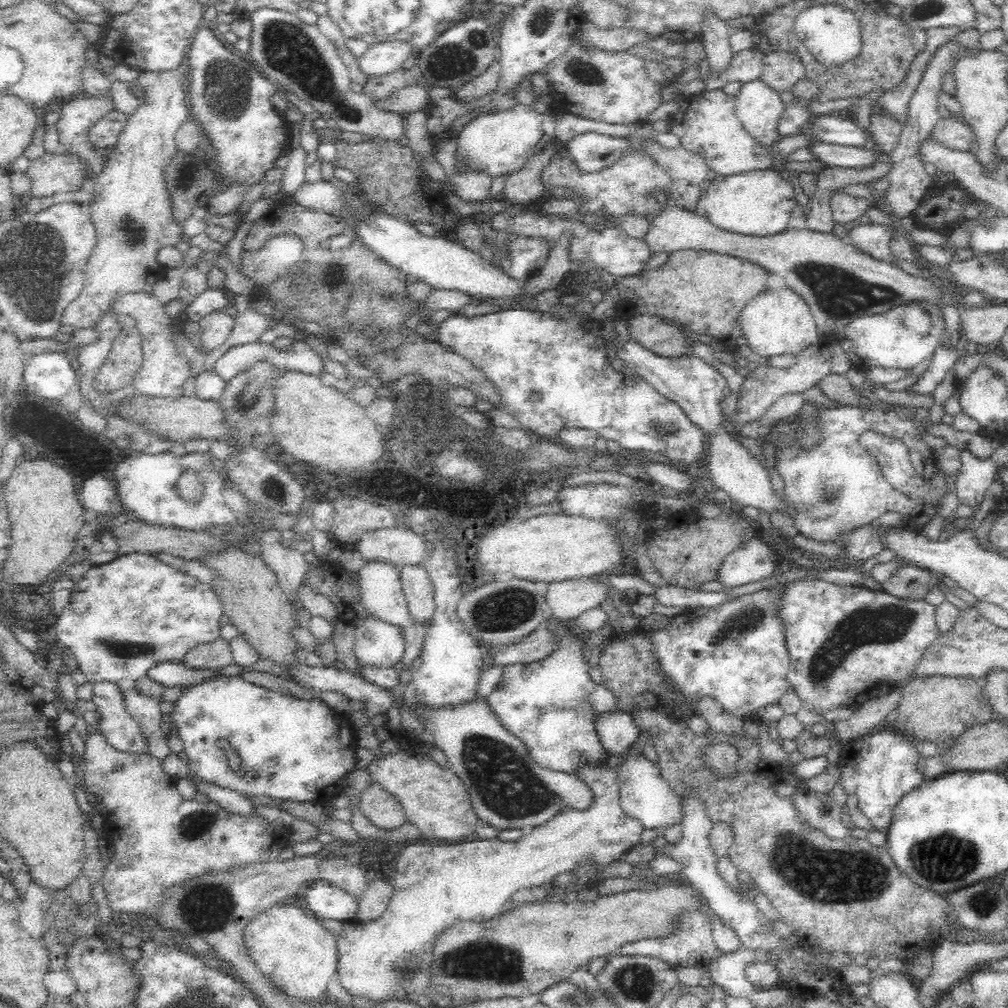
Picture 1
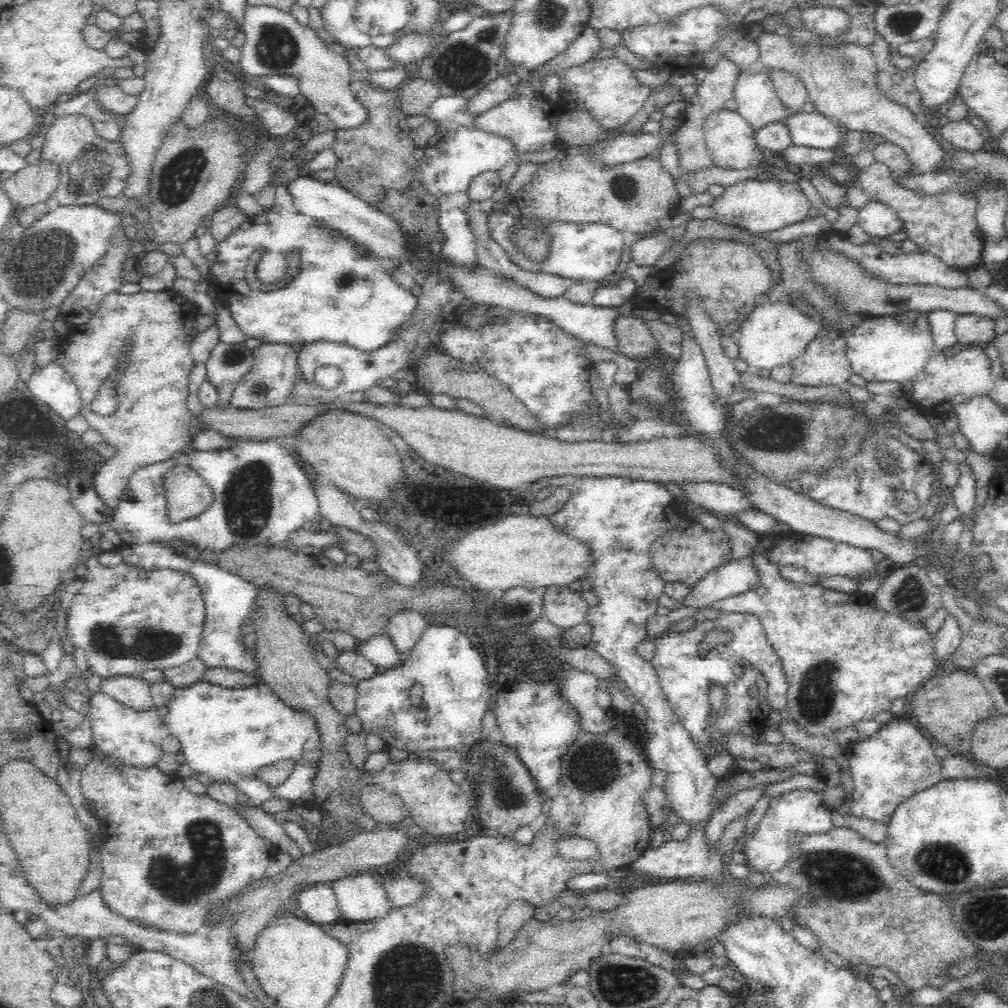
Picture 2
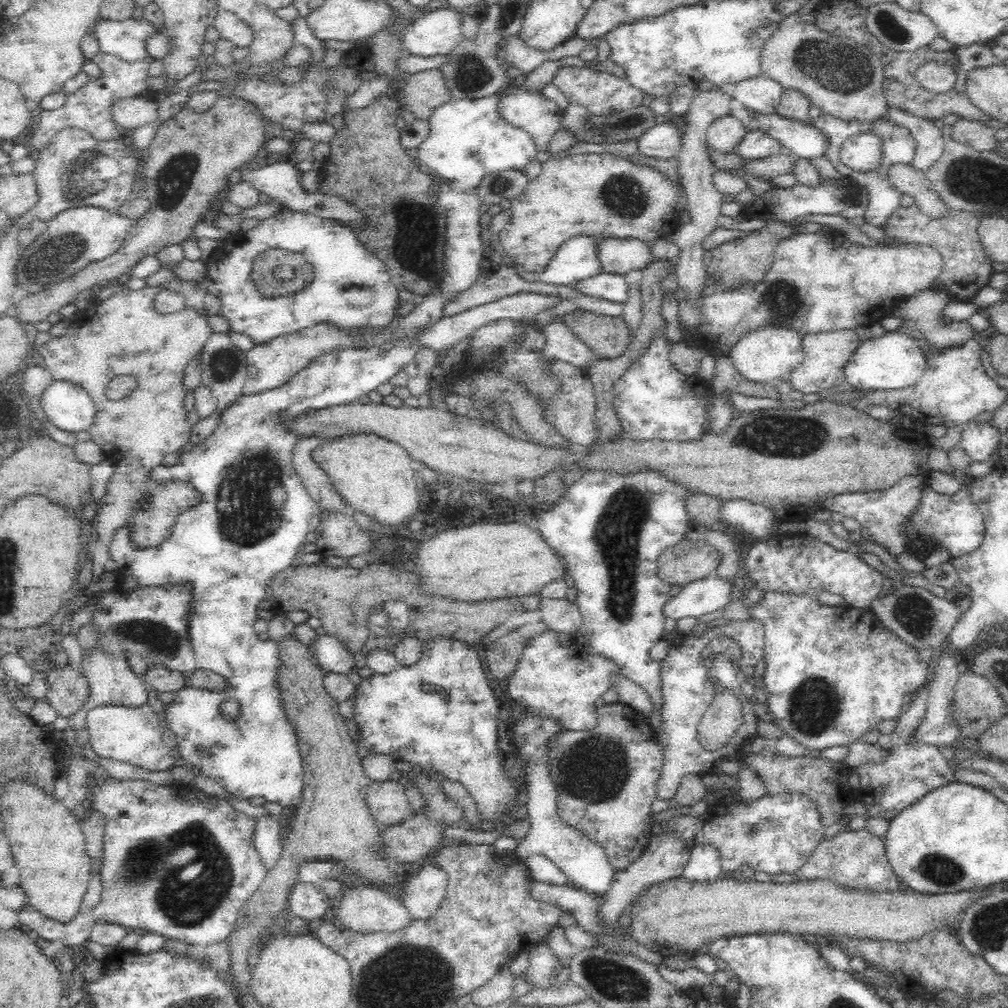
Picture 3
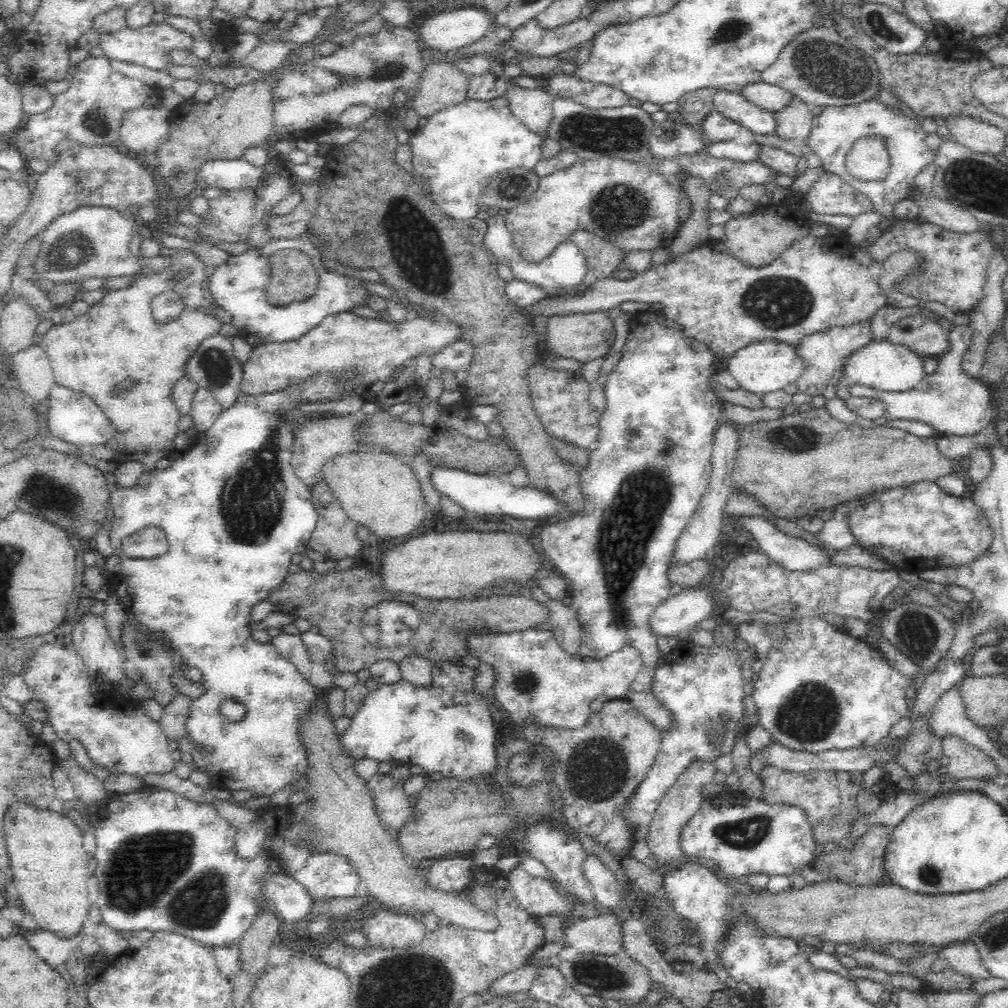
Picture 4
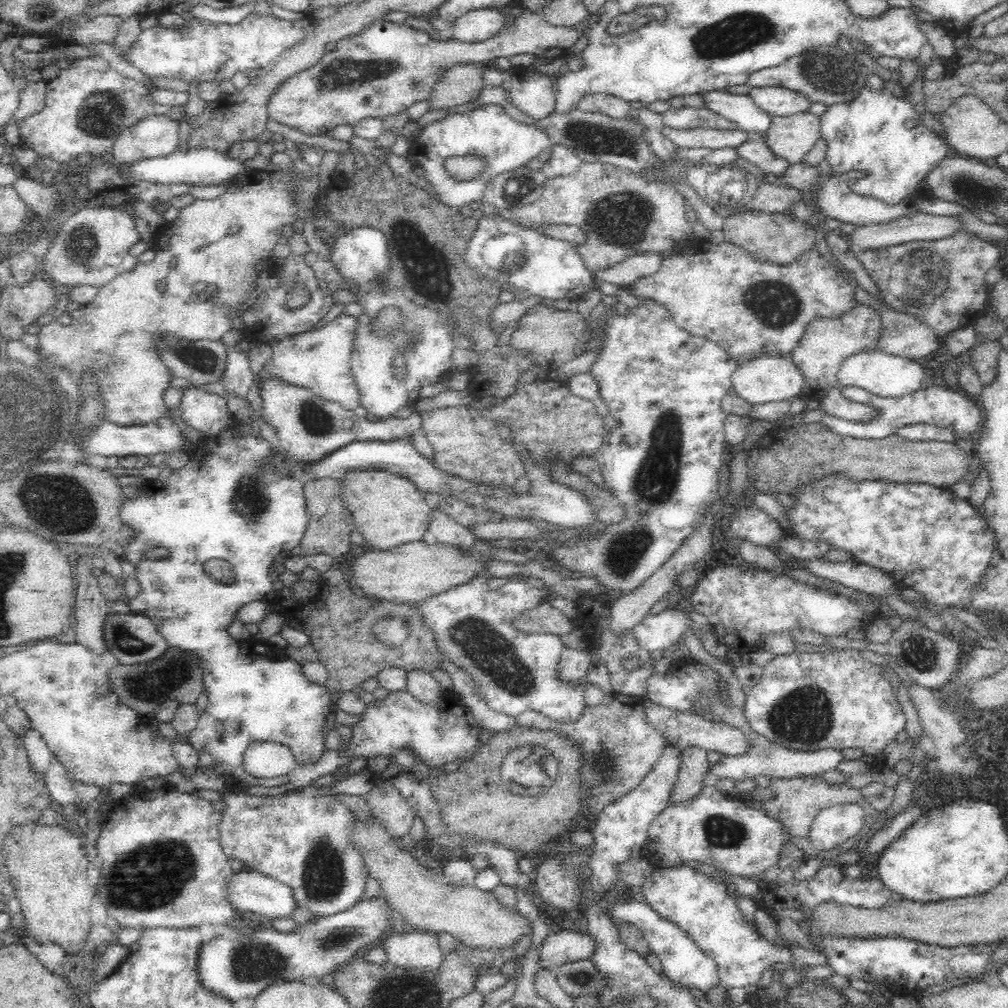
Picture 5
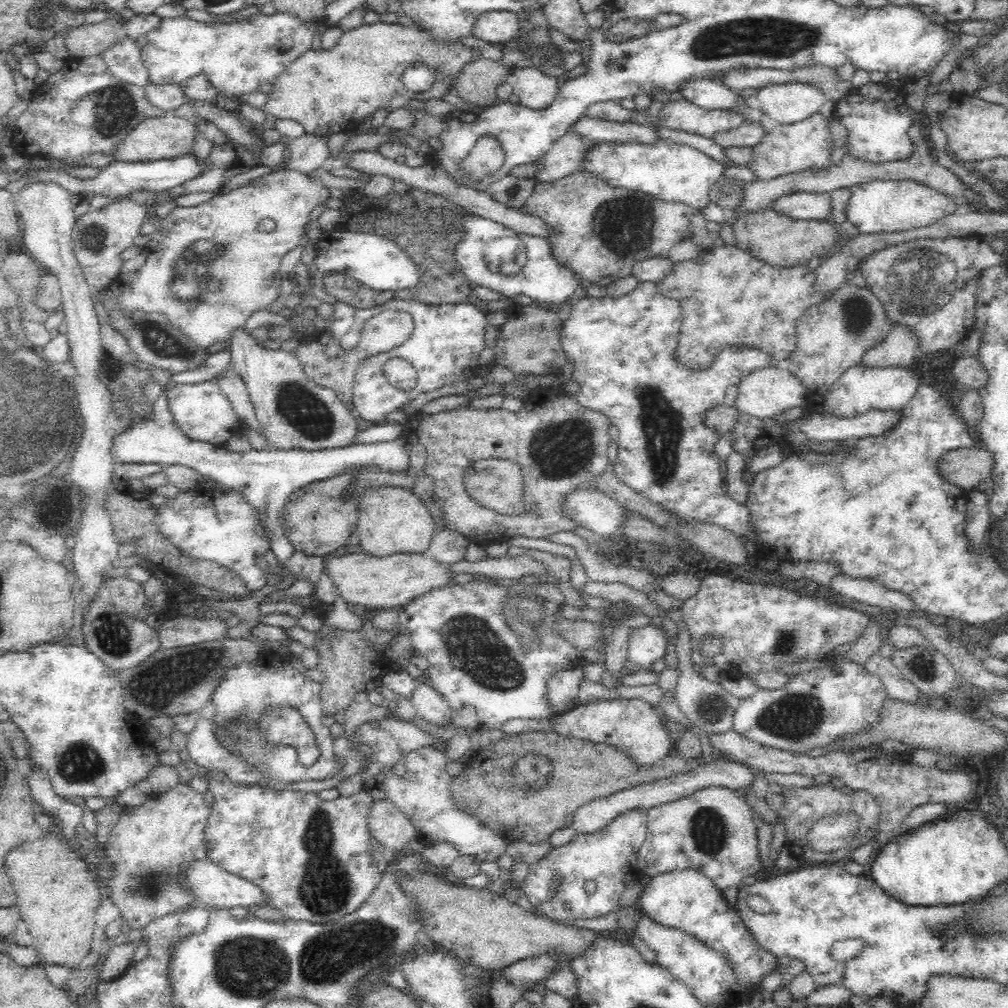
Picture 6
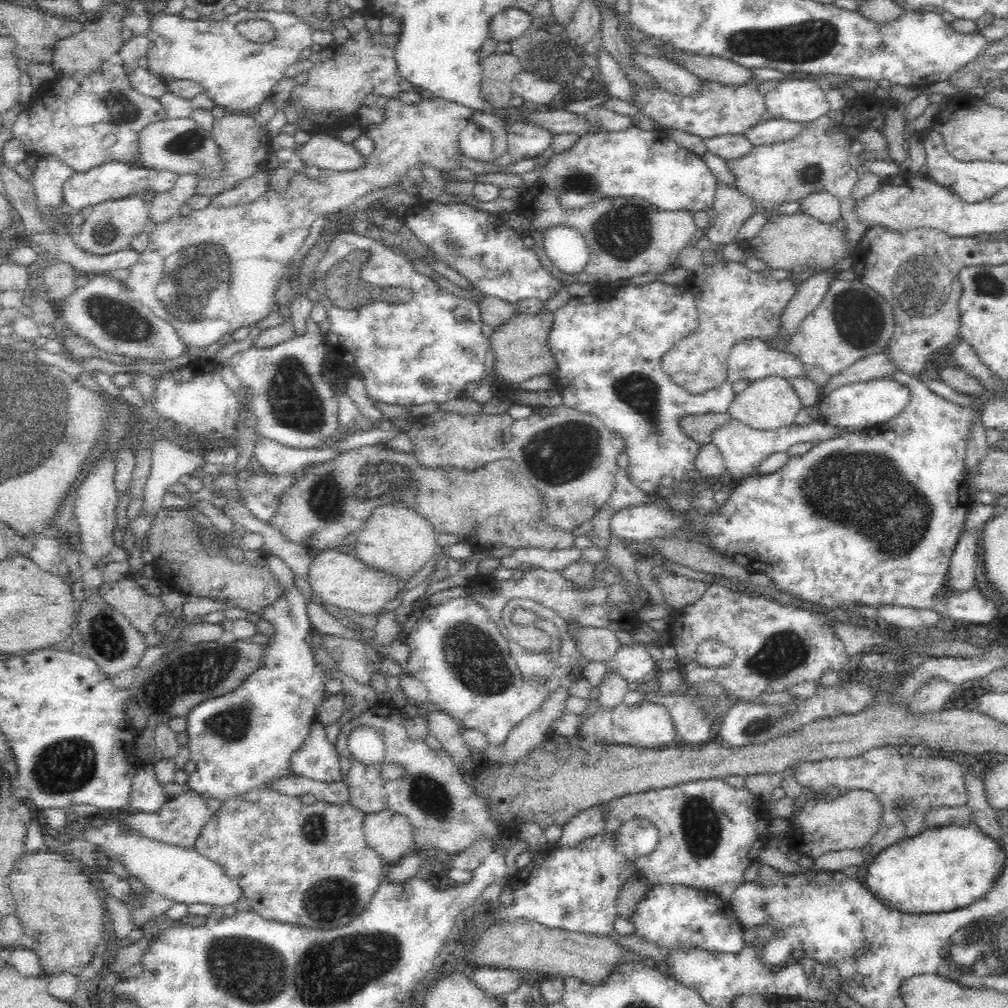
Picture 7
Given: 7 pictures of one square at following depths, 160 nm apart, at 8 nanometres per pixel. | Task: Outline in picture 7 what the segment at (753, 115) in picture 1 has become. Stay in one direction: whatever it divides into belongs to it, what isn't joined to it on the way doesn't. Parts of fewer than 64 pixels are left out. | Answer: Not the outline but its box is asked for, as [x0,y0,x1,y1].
[763,79,830,123]

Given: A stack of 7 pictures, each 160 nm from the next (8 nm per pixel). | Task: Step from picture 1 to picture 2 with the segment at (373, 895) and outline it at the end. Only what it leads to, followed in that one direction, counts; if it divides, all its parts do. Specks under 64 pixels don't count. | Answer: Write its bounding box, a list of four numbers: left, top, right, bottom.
[380,876,424,909]

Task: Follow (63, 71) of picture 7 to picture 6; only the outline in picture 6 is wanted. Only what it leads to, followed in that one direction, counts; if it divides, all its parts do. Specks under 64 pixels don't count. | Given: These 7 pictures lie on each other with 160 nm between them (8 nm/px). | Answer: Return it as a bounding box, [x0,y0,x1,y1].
[64,19,123,58]

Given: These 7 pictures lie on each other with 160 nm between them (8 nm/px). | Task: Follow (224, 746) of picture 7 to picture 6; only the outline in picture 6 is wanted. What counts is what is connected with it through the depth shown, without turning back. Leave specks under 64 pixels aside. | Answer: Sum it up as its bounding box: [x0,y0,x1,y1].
[110,394,412,766]

